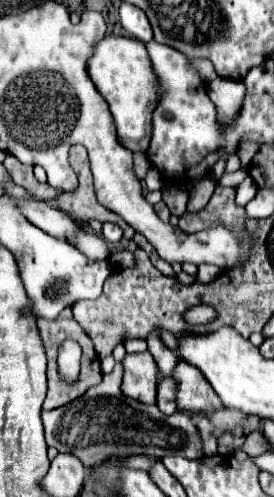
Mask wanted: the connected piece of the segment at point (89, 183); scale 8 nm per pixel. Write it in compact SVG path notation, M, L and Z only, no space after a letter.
M73 145L69 155L81 155L83 157L83 171L81 171L81 183L79 183L79 189L73 191L73 193L63 193L59 199L57 199L57 207L65 213L73 213L77 215L83 225L87 225L89 219L99 219L101 223L103 221L111 221L111 223L117 223L121 225L123 229L123 235L125 239L133 239L135 235L135 229L131 225L127 225L117 213L109 211L107 207L99 205L99 213L97 213L97 197L95 197L95 191L93 191L93 177L91 177L91 171L89 171L89 157L87 157L87 149L83 145Z

